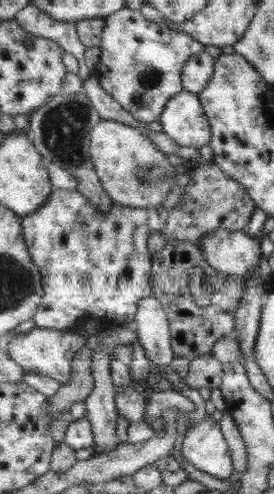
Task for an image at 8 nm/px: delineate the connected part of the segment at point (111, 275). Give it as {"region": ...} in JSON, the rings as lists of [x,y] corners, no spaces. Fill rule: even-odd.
{"region":[[[57,189],[53,191],[49,200],[46,200],[46,203],[37,212],[20,217],[20,220],[25,230],[26,242],[29,246],[30,255],[33,257],[33,262],[44,273],[45,299],[42,300],[41,307],[38,308],[36,315],[33,317],[38,328],[54,329],[64,333],[74,332],[83,327],[85,321],[88,321],[94,315],[105,318],[109,321],[109,324],[119,321],[119,319],[135,321],[142,299],[153,295],[153,256],[149,250],[149,240],[150,234],[156,231],[162,232],[165,229],[169,220],[169,210],[167,208],[163,205],[148,209],[118,206],[105,214],[104,212],[99,212],[78,190]]]}

